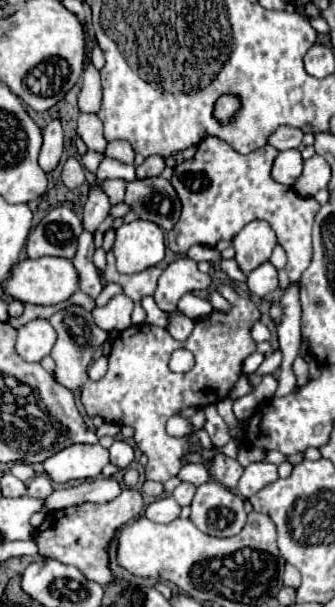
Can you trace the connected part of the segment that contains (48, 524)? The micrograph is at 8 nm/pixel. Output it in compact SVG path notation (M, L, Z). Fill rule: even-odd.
M125 488L115 500L105 504L93 504L83 502L73 508L61 510L61 512L49 512L43 520L43 524L33 530L33 540L39 546L39 556L43 558L55 558L63 564L77 566L85 578L99 582L101 586L109 586L115 576L109 568L109 544L115 536L115 532L133 520L143 508L143 498L139 490Z

